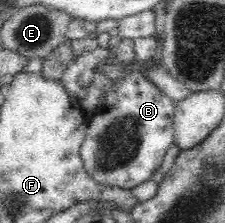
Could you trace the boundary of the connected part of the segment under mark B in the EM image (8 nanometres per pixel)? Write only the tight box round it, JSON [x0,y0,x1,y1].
[79,72,175,190]

